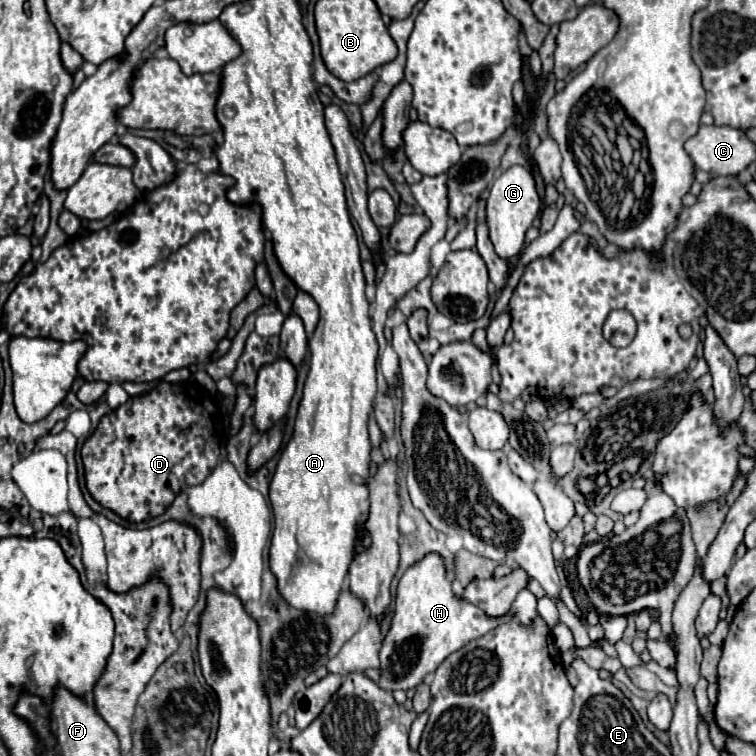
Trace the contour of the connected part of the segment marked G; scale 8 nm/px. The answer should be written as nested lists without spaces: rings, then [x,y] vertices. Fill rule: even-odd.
[[[511,166],[493,182],[491,194],[487,198],[487,226],[495,252],[501,258],[507,260],[521,252],[525,242],[525,232],[531,228],[531,222],[539,214],[539,208],[541,208],[541,198],[537,194],[535,178],[529,168]]]

